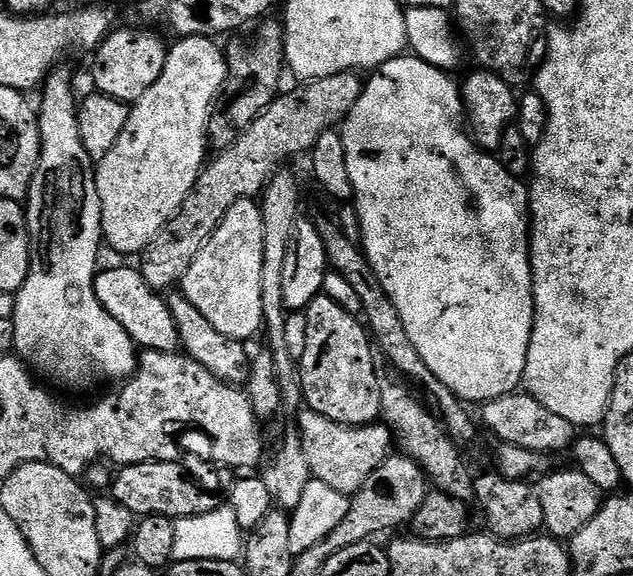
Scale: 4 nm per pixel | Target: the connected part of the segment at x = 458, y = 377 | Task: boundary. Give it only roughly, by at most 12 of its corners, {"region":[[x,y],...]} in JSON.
{"region":[[377,66],[339,129],[360,244],[466,403],[533,334],[526,182],[446,70]]}

